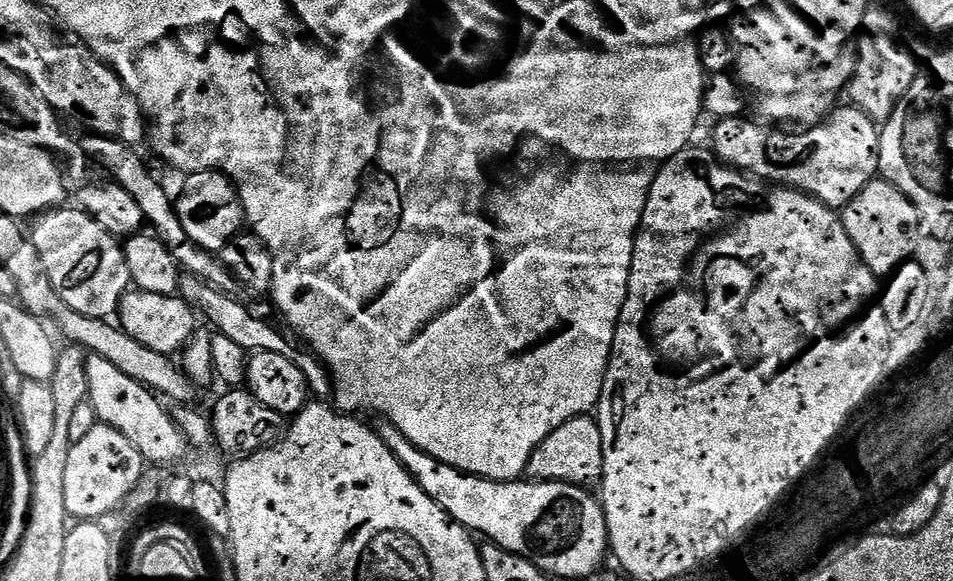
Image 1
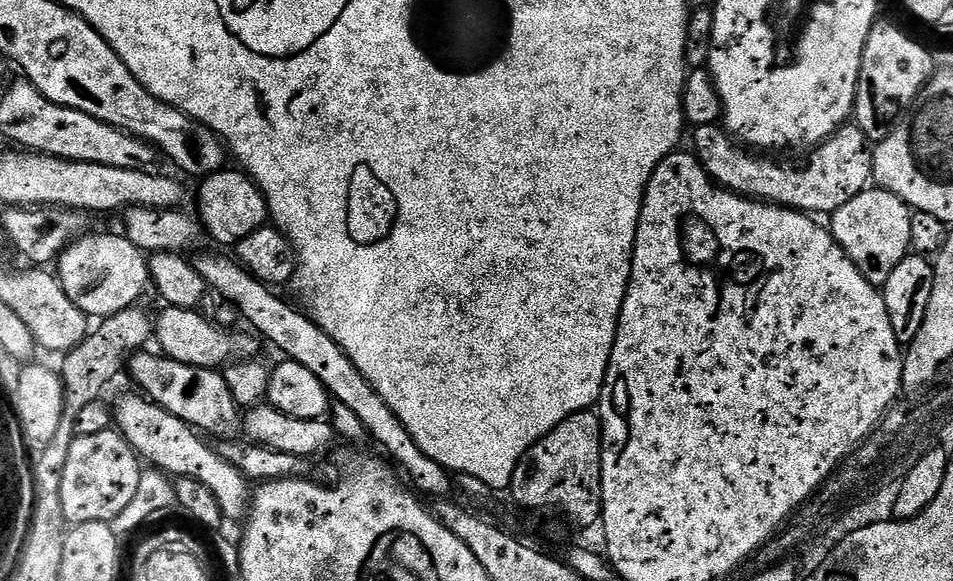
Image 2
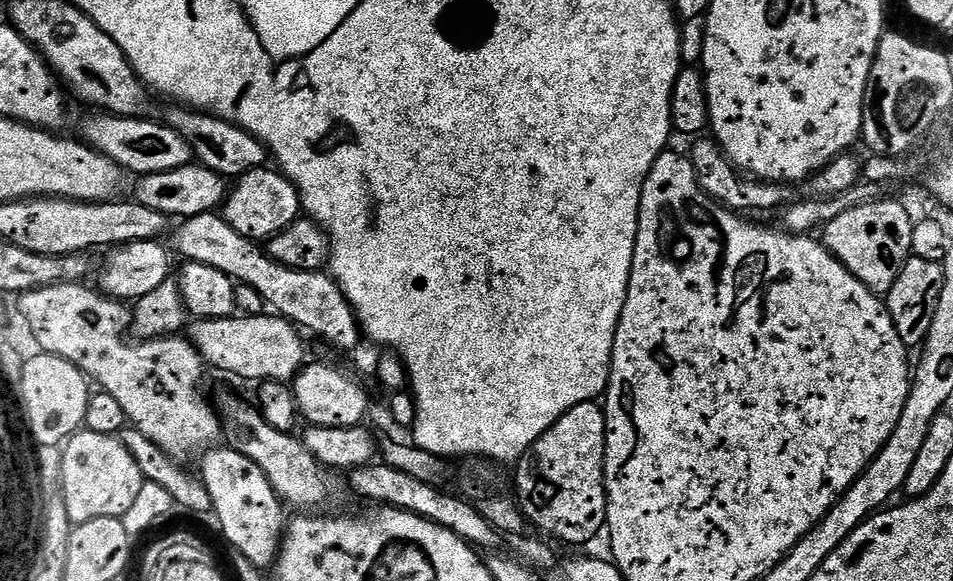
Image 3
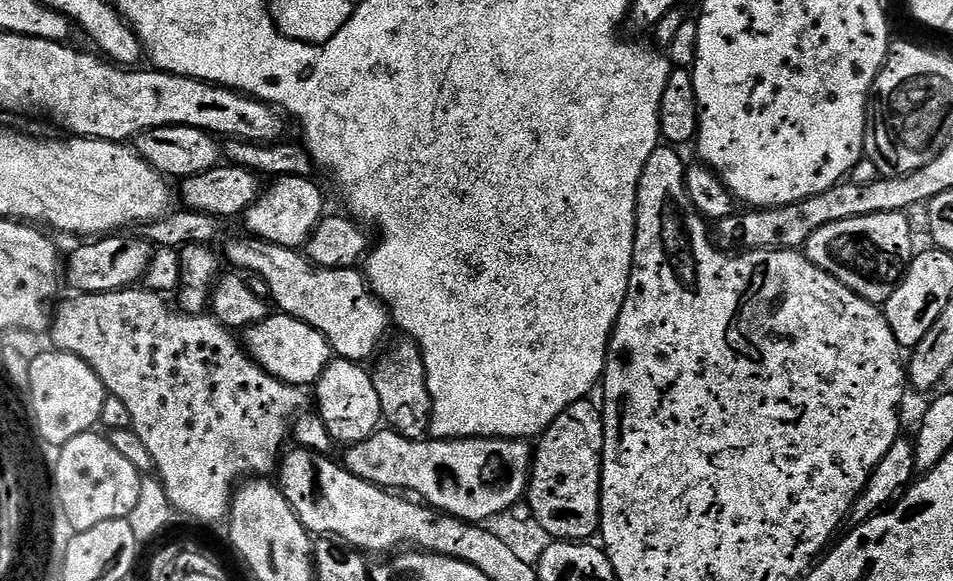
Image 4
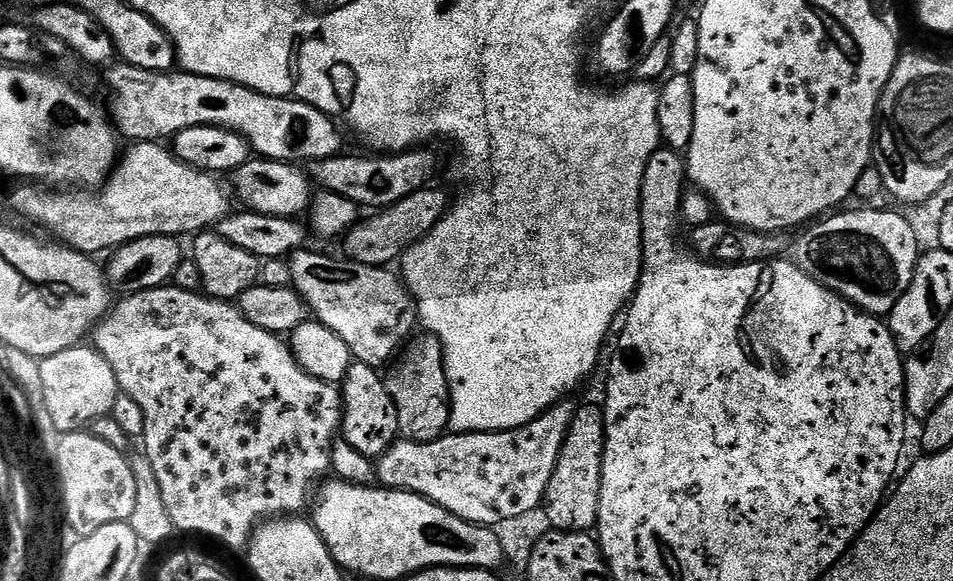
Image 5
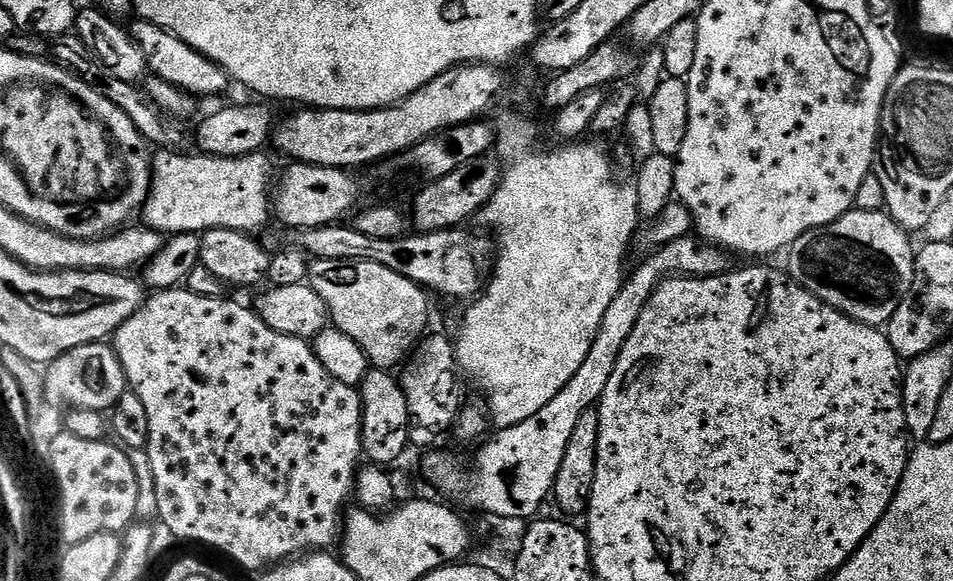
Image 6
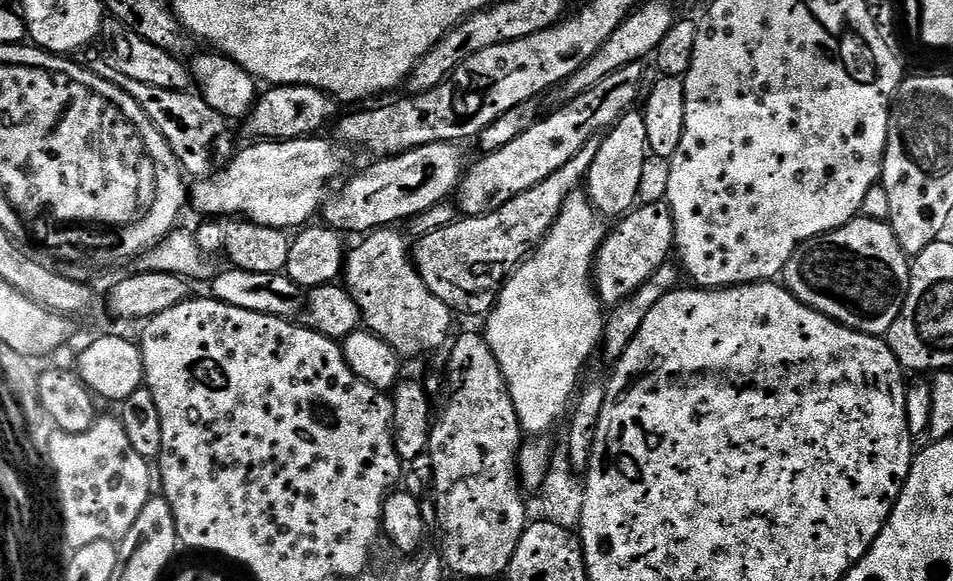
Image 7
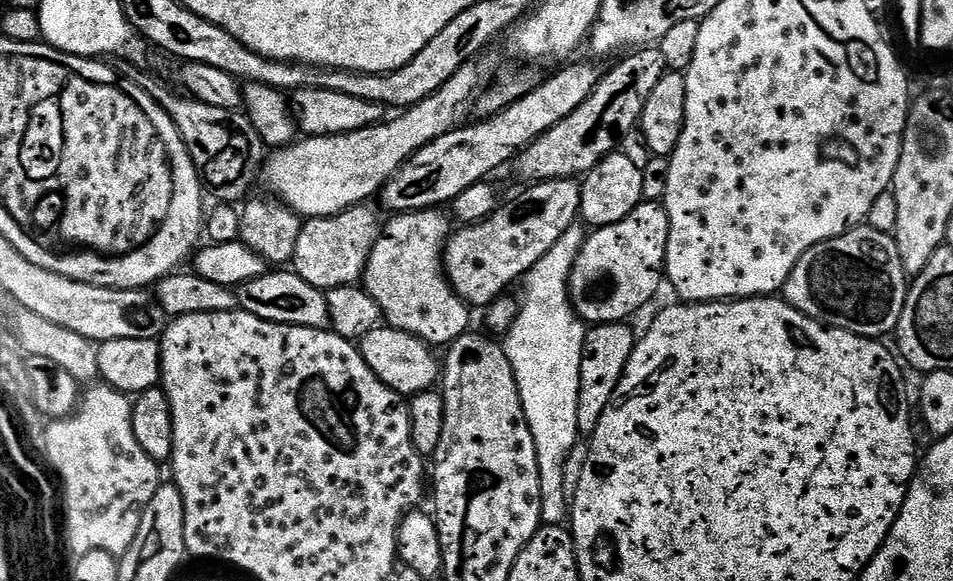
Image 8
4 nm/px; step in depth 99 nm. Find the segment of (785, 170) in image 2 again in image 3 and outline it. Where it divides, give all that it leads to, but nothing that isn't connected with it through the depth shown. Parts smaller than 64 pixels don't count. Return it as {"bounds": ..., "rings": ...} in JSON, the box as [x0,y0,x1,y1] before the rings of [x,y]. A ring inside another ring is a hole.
{"bounds":[690,138,862,214],"rings":[[[696,138],[691,141],[692,152],[690,151],[690,159],[694,166],[694,174],[698,178],[698,186],[703,192],[708,195],[712,200],[715,200],[717,204],[721,204],[722,207],[730,209],[730,211],[737,214],[752,214],[748,212],[772,212],[783,209],[789,204],[795,204],[798,196],[802,200],[825,200],[831,196],[837,196],[838,194],[846,194],[846,190],[850,190],[854,185],[861,183],[862,180],[862,160],[858,157],[852,156],[856,154],[845,154],[839,156],[836,160],[830,161],[821,172],[817,172],[816,175],[808,177],[799,185],[800,193],[796,193],[795,187],[787,184],[773,184],[771,182],[757,182],[752,178],[745,178],[738,171],[735,164],[724,155],[724,151],[712,138]]]}

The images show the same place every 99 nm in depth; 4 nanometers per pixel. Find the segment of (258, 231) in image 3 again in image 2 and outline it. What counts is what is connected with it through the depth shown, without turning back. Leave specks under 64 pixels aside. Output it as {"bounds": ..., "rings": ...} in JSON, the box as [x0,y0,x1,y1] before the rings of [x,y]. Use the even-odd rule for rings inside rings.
{"bounds":[196,170,270,246],"rings":[[[225,170],[223,172],[215,172],[213,176],[203,177],[199,181],[200,193],[196,196],[196,208],[198,219],[204,226],[205,233],[209,237],[213,236],[220,244],[229,244],[235,246],[239,244],[242,238],[246,238],[254,231],[255,228],[263,228],[269,223],[270,217],[268,215],[268,203],[261,192],[260,187],[256,185],[256,181],[251,176],[245,174],[243,171]]]}

